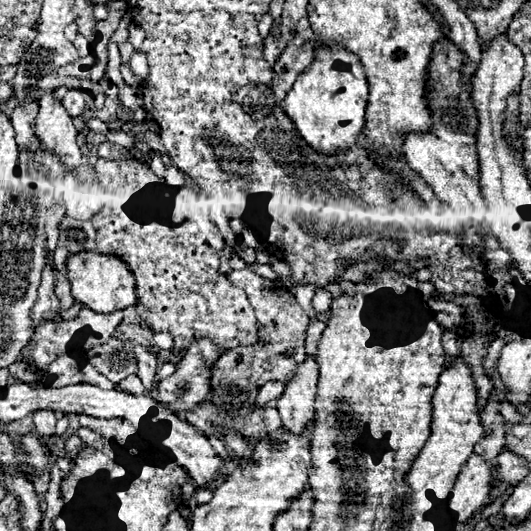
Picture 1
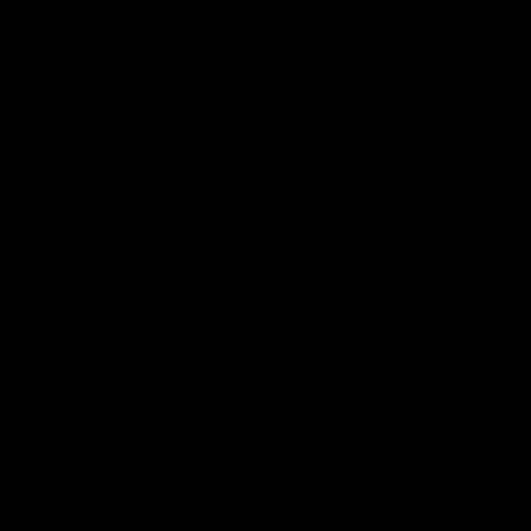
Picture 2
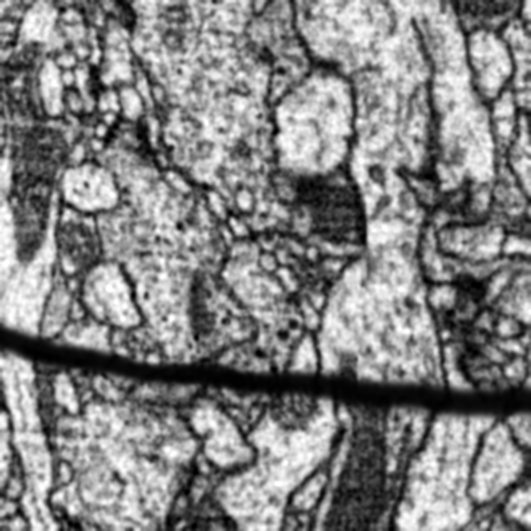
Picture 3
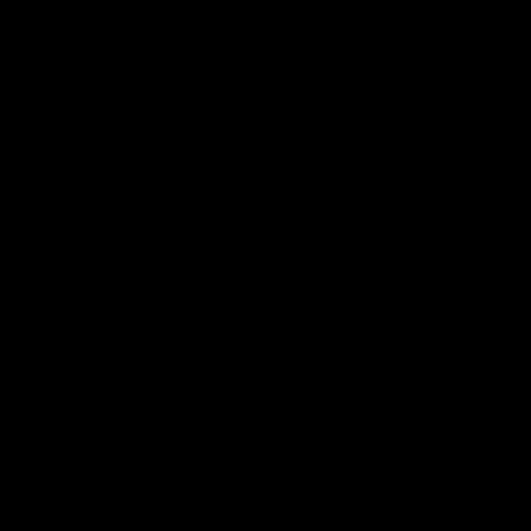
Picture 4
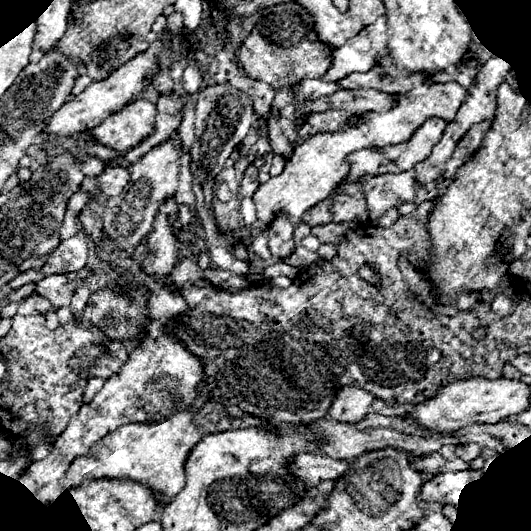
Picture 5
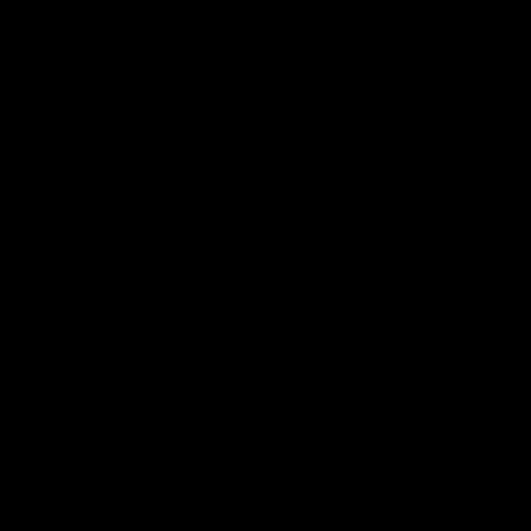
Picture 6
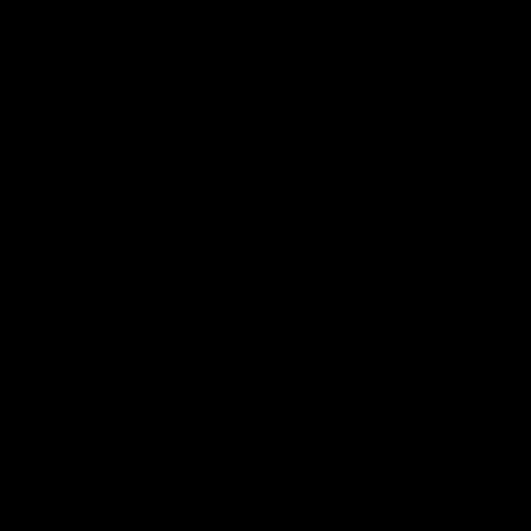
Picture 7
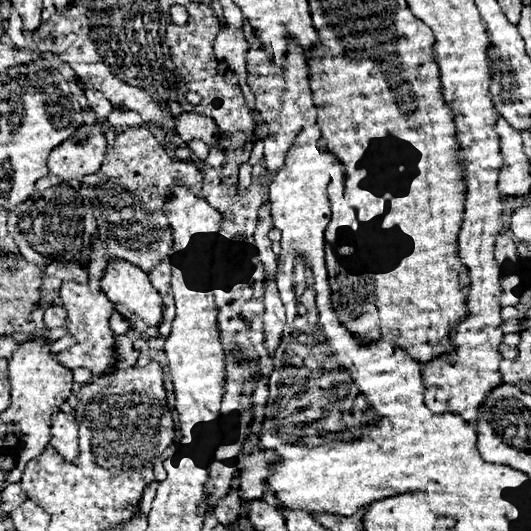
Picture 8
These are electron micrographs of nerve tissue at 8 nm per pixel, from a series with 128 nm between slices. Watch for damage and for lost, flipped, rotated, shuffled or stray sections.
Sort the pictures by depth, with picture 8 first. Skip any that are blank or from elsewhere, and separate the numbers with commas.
8, 3, 1, 5

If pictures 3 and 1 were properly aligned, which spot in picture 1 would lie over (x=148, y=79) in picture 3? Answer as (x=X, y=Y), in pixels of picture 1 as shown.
(x=155, y=86)

